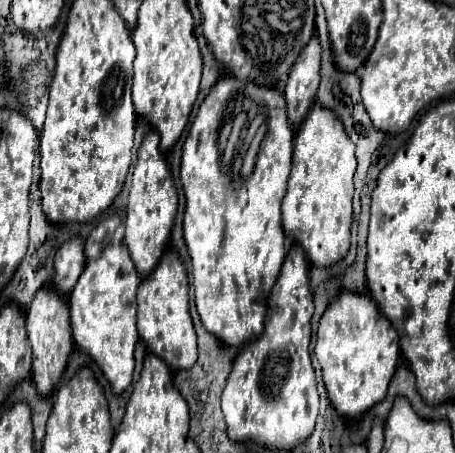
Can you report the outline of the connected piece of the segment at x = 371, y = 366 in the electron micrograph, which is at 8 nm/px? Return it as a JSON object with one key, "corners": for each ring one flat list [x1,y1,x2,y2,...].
{"corners":[[348,291,340,293,324,311,314,351,322,367,332,407,340,417,356,423,368,409,386,397,388,383,400,357,398,333,382,315,378,305,374,305,372,297]]}

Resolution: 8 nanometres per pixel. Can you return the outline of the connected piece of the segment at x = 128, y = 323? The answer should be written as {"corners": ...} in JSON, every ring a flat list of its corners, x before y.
{"corners":[[118,243,108,245,98,259,86,263,84,273,80,275,68,299,72,339,86,355,90,355,98,363,98,367,110,381,114,395,122,395,132,383,134,347,138,343,134,305,138,285,140,277,130,259,130,253,124,243]]}

